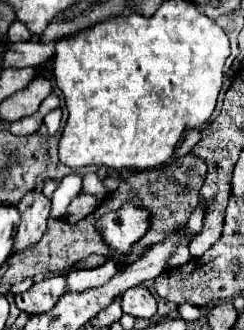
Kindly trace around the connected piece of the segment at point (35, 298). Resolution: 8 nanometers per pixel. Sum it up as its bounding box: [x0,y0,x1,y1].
[16,276,68,314]

